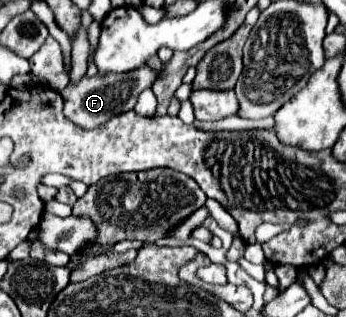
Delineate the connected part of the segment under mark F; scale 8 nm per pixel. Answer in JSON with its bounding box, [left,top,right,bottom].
[62,66,156,128]

